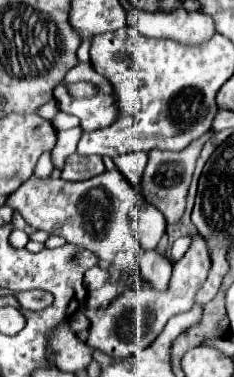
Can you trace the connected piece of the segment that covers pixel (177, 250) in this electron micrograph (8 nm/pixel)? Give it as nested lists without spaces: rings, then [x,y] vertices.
[[[182,235],[178,238],[171,249],[171,257],[174,261],[183,257],[184,253],[188,250],[192,242],[191,235]]]

